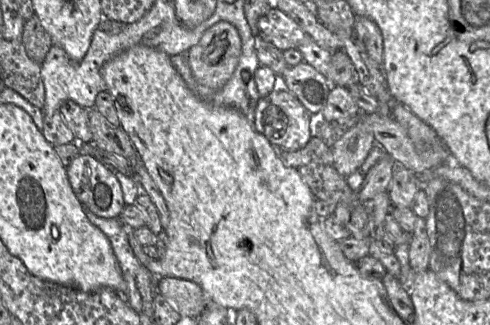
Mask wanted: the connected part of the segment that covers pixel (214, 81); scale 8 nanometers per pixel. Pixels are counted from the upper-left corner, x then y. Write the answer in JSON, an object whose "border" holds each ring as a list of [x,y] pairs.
{"border":[[[220,21],[208,28],[186,57],[196,82],[212,91],[220,90],[233,75],[241,55],[242,43],[238,30],[231,23]]]}

